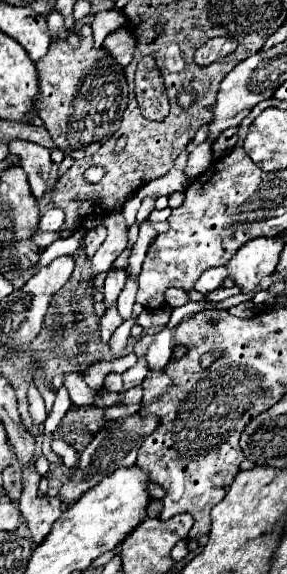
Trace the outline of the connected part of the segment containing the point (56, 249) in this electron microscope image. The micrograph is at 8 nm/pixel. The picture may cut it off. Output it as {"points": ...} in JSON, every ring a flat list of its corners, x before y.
{"points":[[83,228,83,232,79,236,69,236,69,238,63,238,63,240,57,240,53,242,49,248,45,248,41,260,39,260,39,268,41,266,47,266,55,256,61,256,61,254,75,254,79,250,79,246,83,244,83,238,89,230]]}

